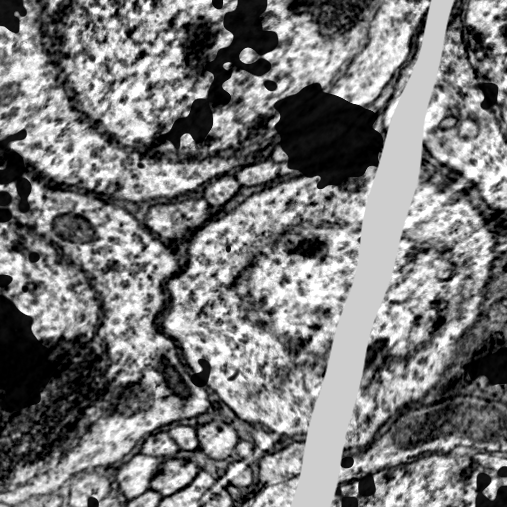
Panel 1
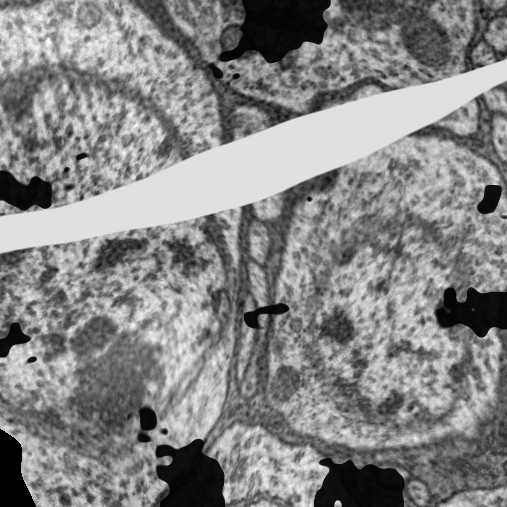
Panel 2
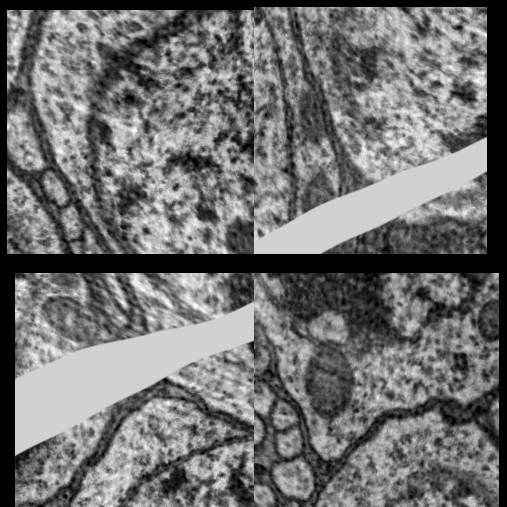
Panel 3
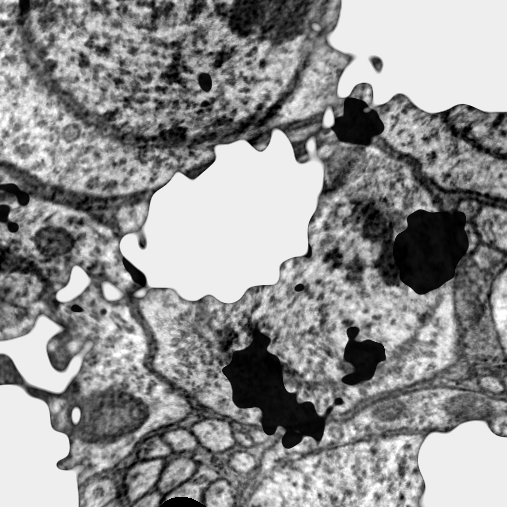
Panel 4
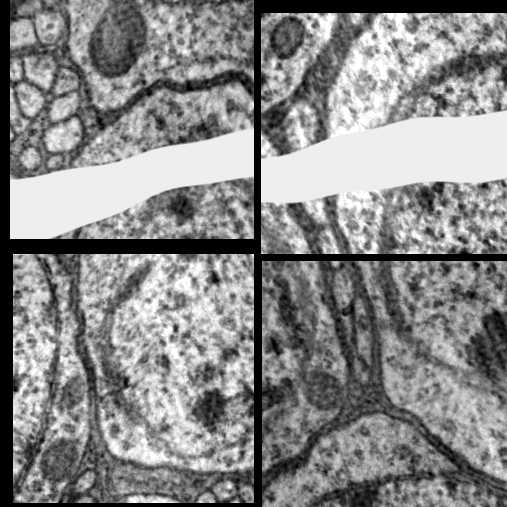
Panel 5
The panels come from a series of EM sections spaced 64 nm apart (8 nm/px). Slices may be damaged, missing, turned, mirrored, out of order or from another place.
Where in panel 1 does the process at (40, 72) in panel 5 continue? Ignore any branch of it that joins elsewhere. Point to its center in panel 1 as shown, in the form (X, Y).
(135, 474)

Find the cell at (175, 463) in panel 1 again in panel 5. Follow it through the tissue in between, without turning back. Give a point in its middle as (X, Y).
(31, 101)

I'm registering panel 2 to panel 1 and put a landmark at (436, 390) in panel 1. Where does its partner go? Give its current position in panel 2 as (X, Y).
(501, 365)

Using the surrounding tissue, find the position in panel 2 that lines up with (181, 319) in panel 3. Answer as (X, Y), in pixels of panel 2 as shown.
(198, 382)

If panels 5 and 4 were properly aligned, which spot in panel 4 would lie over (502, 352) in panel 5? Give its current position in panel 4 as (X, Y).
(273, 6)

